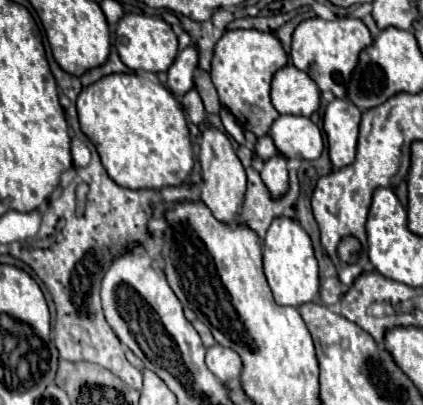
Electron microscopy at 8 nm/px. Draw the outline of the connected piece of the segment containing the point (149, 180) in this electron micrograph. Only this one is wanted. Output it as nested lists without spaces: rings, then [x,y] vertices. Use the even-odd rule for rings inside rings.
[[[108,74],[82,88],[78,120],[86,138],[96,146],[110,178],[124,188],[180,186],[194,166],[186,116],[162,84],[138,74]]]

